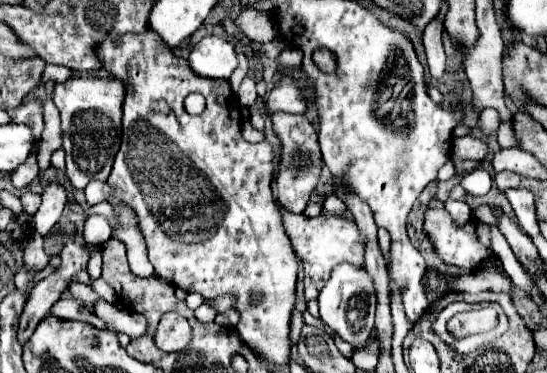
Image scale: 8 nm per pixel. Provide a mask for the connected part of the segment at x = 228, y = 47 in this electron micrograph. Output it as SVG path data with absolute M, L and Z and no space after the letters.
M224 36L202 38L188 56L190 70L202 78L224 78L228 80L238 66L234 46Z

